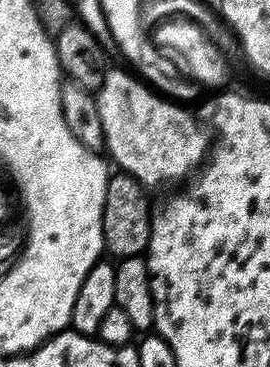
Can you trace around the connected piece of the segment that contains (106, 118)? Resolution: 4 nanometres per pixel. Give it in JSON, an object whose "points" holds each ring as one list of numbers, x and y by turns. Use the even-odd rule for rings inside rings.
{"points":[[105,70,100,89,95,92,107,158,113,164,116,162,123,174,137,179,145,189,187,180,209,154,209,132,202,123,200,128,199,121,184,108,187,106,157,93,135,74,112,70]]}

